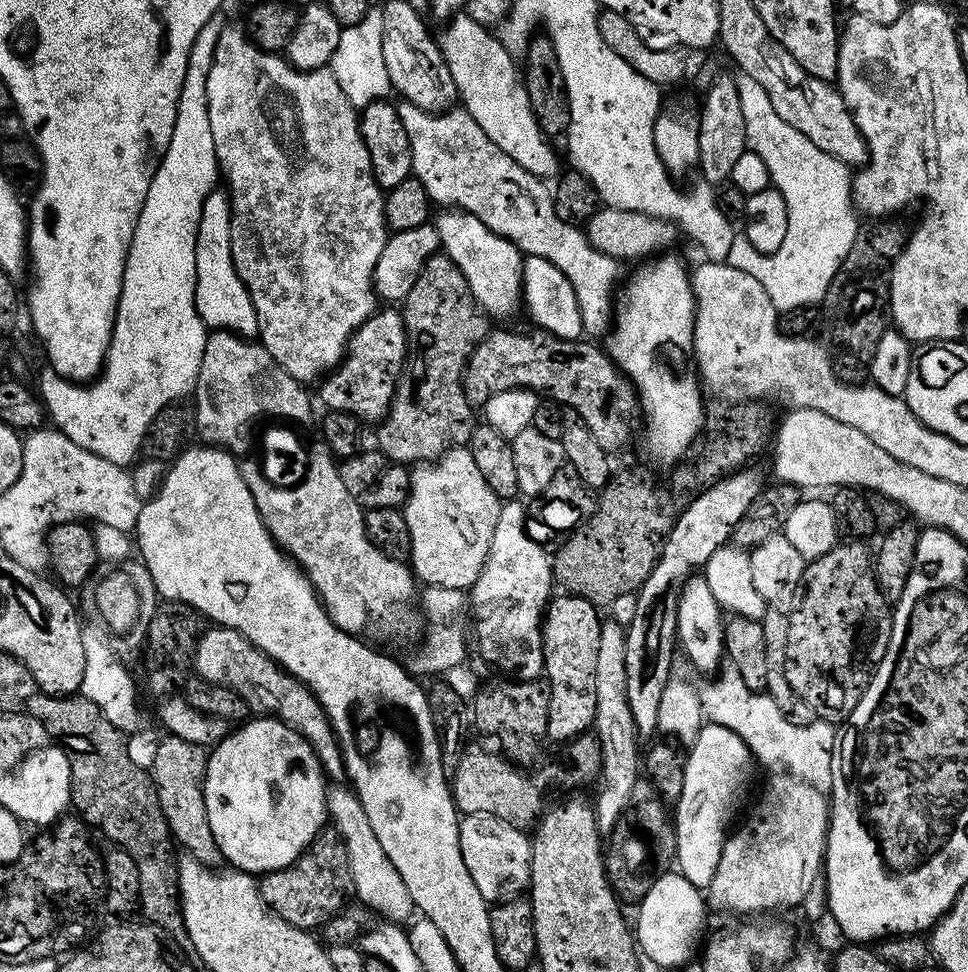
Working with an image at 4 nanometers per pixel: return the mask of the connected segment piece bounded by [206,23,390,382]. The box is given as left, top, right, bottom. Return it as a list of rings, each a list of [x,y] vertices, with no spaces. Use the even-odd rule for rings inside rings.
[[[229,23],[220,31],[210,78],[206,78],[206,98],[216,163],[223,183],[228,183],[232,204],[230,250],[234,270],[238,270],[258,314],[259,343],[295,380],[316,382],[340,364],[348,340],[377,311],[372,275],[390,235],[384,217],[386,192],[374,178],[370,154],[360,136],[360,117],[349,100],[340,100],[340,108],[336,108],[336,96],[324,92],[332,108],[324,104],[324,108],[276,112],[276,100],[272,100],[276,80],[264,76],[264,68],[272,68],[272,64],[260,60],[256,68],[260,68],[260,80],[252,80],[245,29]]]

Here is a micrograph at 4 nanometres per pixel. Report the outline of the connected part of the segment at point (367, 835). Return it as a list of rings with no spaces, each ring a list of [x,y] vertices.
[[[351,787],[328,788],[328,815],[334,822],[345,849],[352,874],[352,885],[355,896],[357,895],[368,907],[384,914],[384,918],[391,923],[405,923],[412,912],[415,904],[410,898],[410,892],[402,880],[401,874],[395,869],[394,864],[382,849],[382,844],[371,829],[370,820],[366,816],[365,808]]]

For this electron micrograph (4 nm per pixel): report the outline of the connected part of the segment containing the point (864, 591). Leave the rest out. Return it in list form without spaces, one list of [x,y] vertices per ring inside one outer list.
[[[849,539],[837,543],[826,554],[807,565],[802,591],[794,607],[787,613],[785,676],[793,694],[810,706],[816,718],[833,726],[843,725],[848,715],[858,706],[866,686],[872,681],[876,667],[886,654],[892,633],[893,605],[885,600],[874,571],[874,556],[863,539]]]

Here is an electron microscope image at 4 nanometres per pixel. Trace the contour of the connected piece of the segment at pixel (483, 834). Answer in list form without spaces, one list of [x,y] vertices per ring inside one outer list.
[[[465,814],[459,824],[459,849],[463,862],[489,904],[500,904],[519,897],[531,883],[532,845],[529,835],[507,823],[504,819],[488,814]]]

